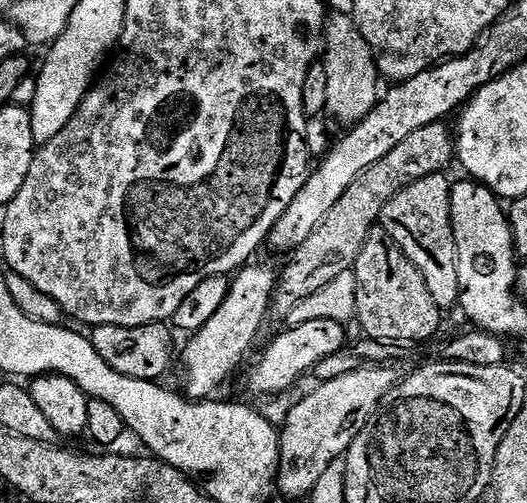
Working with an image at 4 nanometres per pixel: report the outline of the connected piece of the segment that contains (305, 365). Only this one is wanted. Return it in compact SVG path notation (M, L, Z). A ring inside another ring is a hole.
M333 319L307 320L298 327L282 329L282 334L266 348L261 359L249 370L249 390L253 394L281 394L289 390L304 374L312 371L331 352L345 349L345 322Z

